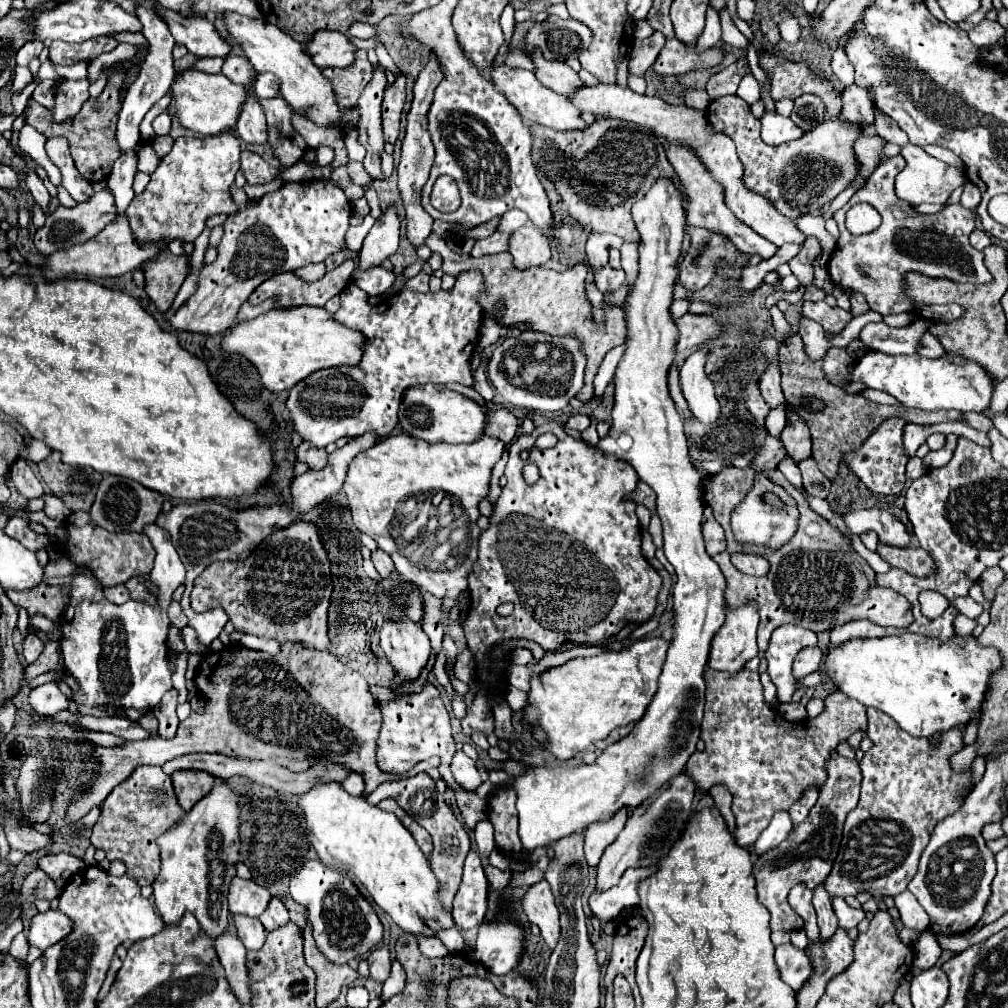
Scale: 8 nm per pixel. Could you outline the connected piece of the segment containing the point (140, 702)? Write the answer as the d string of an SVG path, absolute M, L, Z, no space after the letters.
M154 523L144 529L144 533L150 537L154 549L156 549L156 561L154 569L150 573L150 581L156 585L156 607L152 607L146 601L128 600L128 603L114 605L104 597L102 587L94 579L92 573L82 573L76 579L72 579L70 585L70 603L62 619L62 659L64 659L64 671L70 673L78 689L72 689L72 701L78 705L98 707L98 705L112 705L112 707L124 707L124 709L152 709L160 703L162 695L172 689L172 669L168 663L168 645L166 645L166 633L170 627L168 619L168 605L172 601L172 593L180 583L184 583L184 565L180 557L176 555L176 549L172 547L172 541L168 539L168 533L164 529L156 527Z

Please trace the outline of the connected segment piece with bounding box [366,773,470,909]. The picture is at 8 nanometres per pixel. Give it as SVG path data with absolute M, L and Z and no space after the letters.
M420 773L416 777L408 777L408 779L396 779L396 781L386 781L380 787L376 787L376 791L372 791L372 795L368 795L368 803L370 805L378 805L382 799L392 797L396 799L396 803L420 825L424 827L430 837L432 837L432 855L430 855L430 865L432 871L436 873L438 881L440 881L440 901L444 903L444 907L452 907L452 899L460 887L460 879L462 879L462 865L464 859L470 851L470 835L466 831L466 827L458 821L458 817L452 813L452 809L446 805L446 801L436 793L434 781L426 775Z

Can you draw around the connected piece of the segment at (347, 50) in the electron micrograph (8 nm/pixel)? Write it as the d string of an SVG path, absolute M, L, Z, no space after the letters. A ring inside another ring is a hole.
M318 31L312 37L312 43L304 45L304 51L308 51L312 55L312 61L320 69L324 69L324 67L350 67L356 61L358 47L344 33Z

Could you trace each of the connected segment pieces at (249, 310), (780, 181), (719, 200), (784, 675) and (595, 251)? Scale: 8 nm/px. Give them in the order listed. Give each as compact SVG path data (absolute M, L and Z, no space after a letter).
M267 299L260 303L260 305L250 305L250 303L242 303L240 309L238 309L238 315L236 315L236 323L240 321L250 321L262 313L266 313L270 309L276 306L276 299Z
M738 95L714 99L706 109L706 119L714 131L724 131L724 135L734 141L736 153L744 165L744 185L764 195L782 215L788 215L790 219L812 211L820 213L820 209L840 191L850 187L860 173L854 141L864 135L864 129L858 125L846 125L844 121L828 119L806 131L796 141L770 147L760 139L760 121L750 113L750 105Z
M668 143L666 147L666 157L672 163L674 171L678 173L686 197L688 197L688 223L690 225L700 225L706 229L712 229L716 233L726 235L728 239L732 239L732 243L736 243L736 247L748 255L758 255L760 259L770 259L776 253L776 247L766 241L764 237L760 237L754 229L750 229L748 225L744 225L724 203L724 187L720 183L714 181L714 177L710 175L710 171L706 169L704 163L700 163L700 157L690 149L690 147L680 147L680 145L672 145Z
M778 627L772 633L770 647L766 651L768 661L768 675L772 677L772 683L776 685L776 697L778 703L790 703L792 695L796 691L796 677L792 675L792 663L794 657L804 649L816 645L816 633L802 629L802 627Z
M592 233L586 241L586 255L590 259L592 271L596 271L596 267L600 267L600 263L608 263L608 253L610 249L620 249L624 241L616 235L610 233Z

